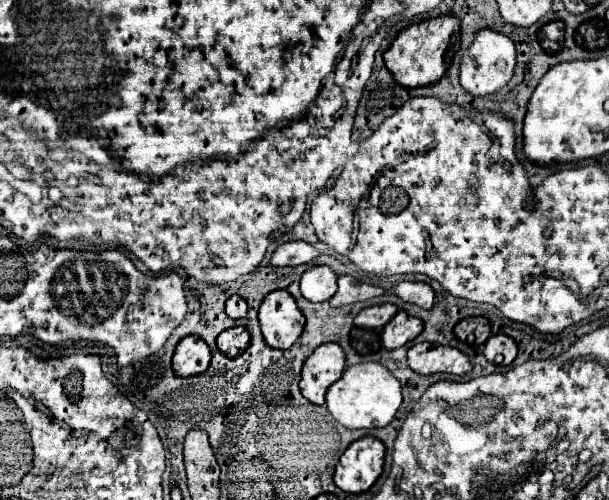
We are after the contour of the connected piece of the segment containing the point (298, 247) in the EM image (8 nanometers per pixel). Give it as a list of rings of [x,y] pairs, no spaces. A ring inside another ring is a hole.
[[[285,242],[277,246],[277,250],[271,254],[273,266],[299,266],[309,264],[319,256],[319,252],[307,244],[307,242]]]

